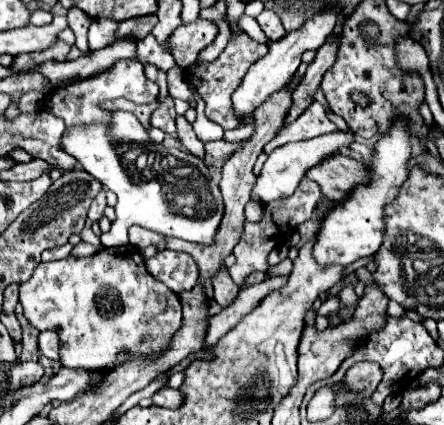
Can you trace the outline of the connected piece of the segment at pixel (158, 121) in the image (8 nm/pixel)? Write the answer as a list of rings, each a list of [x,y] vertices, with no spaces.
[[[166,98],[160,102],[160,106],[152,114],[152,126],[160,128],[166,134],[176,134],[176,112],[172,98]]]

